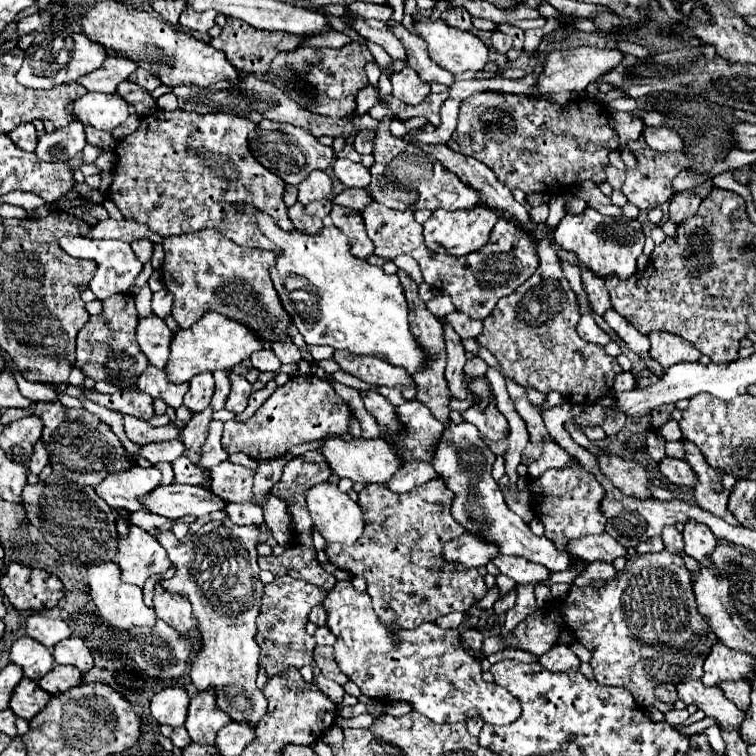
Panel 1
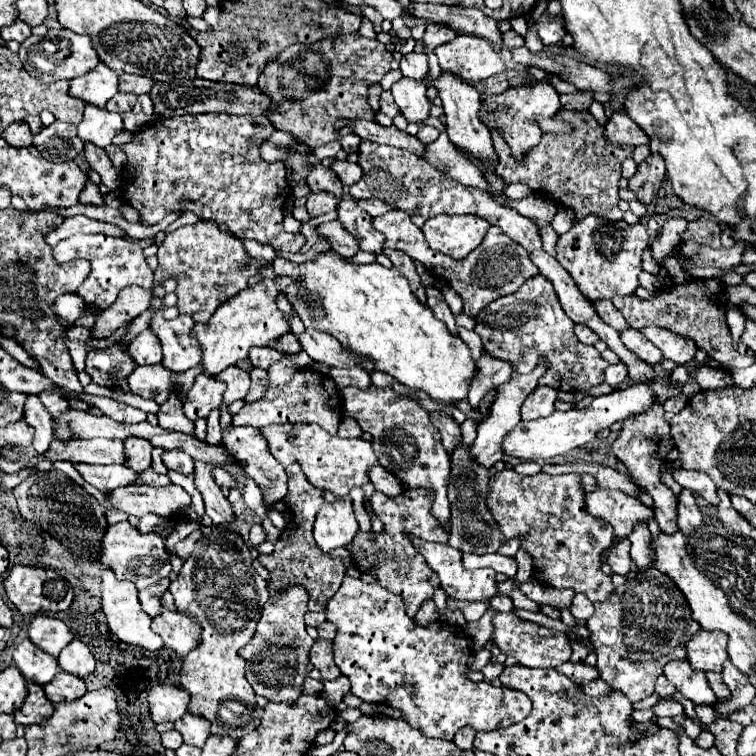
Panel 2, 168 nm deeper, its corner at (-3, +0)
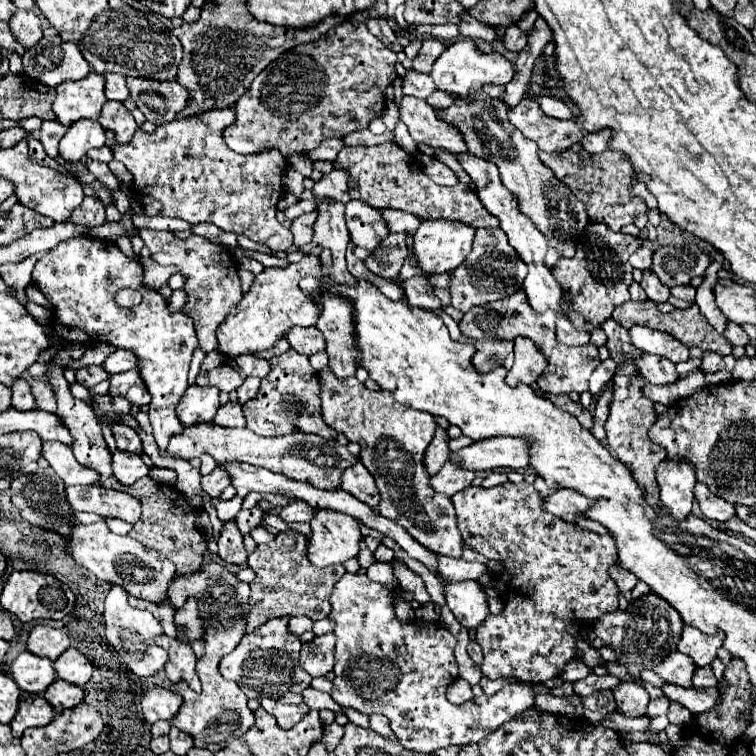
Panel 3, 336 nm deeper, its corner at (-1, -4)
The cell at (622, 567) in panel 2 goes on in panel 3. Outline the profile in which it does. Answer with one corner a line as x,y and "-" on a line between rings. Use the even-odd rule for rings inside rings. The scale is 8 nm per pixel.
614,563
612,567
610,567
610,577
616,581
616,585
618,585
618,589
620,591
630,591
630,589
634,589
634,585
636,585
636,577
634,577
634,573
630,573
628,569
622,569
622,565
618,565
618,563

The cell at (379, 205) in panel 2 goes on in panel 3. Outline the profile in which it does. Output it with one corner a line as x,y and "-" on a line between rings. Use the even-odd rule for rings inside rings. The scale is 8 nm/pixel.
378,209
384,217
384,221
388,223
388,229
392,233
396,231
416,231
418,225
420,225
420,219
416,219
412,213
404,213
404,211
398,211
398,209

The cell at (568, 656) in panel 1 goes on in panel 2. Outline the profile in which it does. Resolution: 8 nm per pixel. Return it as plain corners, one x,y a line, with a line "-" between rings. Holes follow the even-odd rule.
566,661
564,665
560,665
560,667
556,667
556,669
558,669
560,673
564,673
568,679
576,681
578,685
584,685
584,683
594,681
594,679
600,677
598,669
594,669
594,667
586,665
586,663
572,663
572,661

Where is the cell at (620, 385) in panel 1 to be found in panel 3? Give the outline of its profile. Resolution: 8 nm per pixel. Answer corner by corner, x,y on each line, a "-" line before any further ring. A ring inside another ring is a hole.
612,359
602,361
590,377
590,393
600,395
606,387
610,387
614,373
616,373
616,363

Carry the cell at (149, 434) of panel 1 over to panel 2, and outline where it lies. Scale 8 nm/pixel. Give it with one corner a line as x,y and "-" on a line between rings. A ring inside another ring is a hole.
130,437
124,441
124,455
126,455
126,467
132,469
136,475
140,475
144,469
150,467
150,453
152,443
146,439

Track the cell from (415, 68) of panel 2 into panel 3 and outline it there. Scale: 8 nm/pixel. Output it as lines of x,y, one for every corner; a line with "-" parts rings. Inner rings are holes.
408,71
404,77
404,87
402,87
404,95
414,95
420,99
426,99
430,93
434,93
434,81
430,79
430,75
424,73
414,73

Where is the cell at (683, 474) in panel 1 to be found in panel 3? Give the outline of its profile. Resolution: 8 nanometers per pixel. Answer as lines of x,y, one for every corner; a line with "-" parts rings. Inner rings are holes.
696,483
694,495
696,495
696,501
698,501
700,511
702,511
704,517
724,523
734,515
734,505
730,505
728,501
722,501
718,495
710,493
710,489
706,485

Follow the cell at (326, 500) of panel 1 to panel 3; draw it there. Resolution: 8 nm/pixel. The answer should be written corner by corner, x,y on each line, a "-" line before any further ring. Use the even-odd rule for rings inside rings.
318,509
310,521
312,537
308,541
308,559
316,567
344,563
358,555
358,541
362,537
358,521
344,513
330,513

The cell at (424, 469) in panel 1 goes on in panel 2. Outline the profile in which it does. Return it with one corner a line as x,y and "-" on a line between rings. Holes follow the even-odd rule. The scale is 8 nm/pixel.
374,465
368,469
368,479
376,487
376,491
380,491
388,497
396,497
402,493
402,485
396,481
396,477
392,477
392,473
388,473
380,465

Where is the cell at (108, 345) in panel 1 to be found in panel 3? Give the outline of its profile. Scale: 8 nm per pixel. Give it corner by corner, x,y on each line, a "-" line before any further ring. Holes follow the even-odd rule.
80,367
78,371
76,371
76,381
80,383
80,385
84,385
86,389
92,389
94,385
98,385
100,381
104,381
104,379
108,379
110,375
106,373
106,369
102,369
102,367

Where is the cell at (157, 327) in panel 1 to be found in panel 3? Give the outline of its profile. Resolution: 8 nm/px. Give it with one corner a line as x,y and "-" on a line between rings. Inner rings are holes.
118,349
114,351
106,361
104,361
104,369
112,375
112,373
122,373
128,369
136,369
136,357
134,353
126,351
126,349

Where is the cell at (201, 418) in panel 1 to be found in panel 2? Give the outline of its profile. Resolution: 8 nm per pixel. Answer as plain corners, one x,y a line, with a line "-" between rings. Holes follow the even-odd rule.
196,461
196,489
200,491
206,507
206,515
214,521
216,527
228,529
236,521
236,513
232,503
222,495
220,487
212,481
212,465
204,465
202,461

